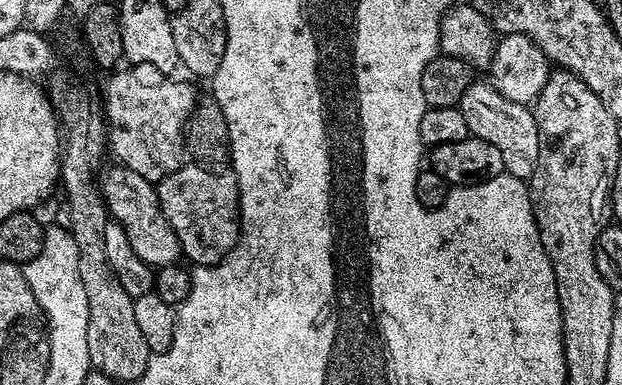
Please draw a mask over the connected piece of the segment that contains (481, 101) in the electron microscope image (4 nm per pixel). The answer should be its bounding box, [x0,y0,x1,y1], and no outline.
[460,82,540,181]

